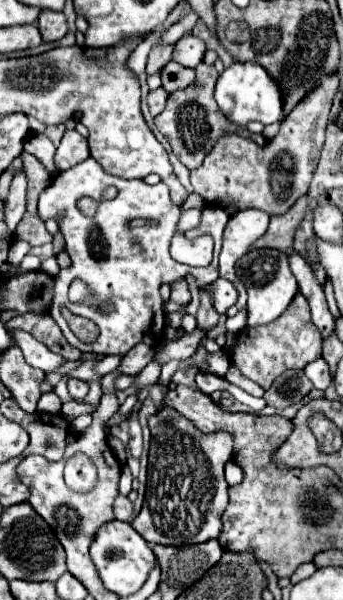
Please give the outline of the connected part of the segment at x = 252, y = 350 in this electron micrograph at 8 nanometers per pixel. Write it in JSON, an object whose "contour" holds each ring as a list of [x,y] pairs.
{"contour":[[[297,293],[295,301],[291,301],[291,305],[287,307],[287,313],[283,313],[283,317],[275,319],[271,325],[243,327],[235,337],[235,345],[229,351],[229,357],[243,377],[255,381],[267,391],[283,371],[305,369],[307,363],[319,359],[321,341],[323,337],[319,337],[319,331],[315,331],[315,325],[311,325],[307,299]]]}

